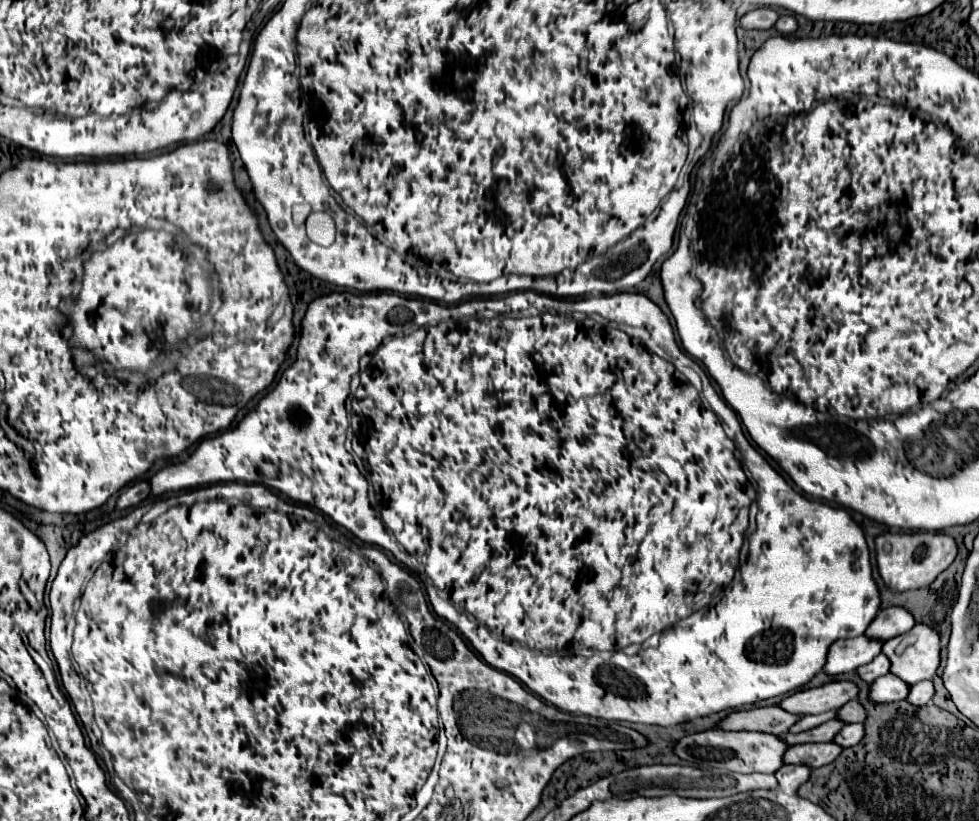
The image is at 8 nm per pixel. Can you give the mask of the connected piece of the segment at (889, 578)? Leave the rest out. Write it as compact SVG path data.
M897 532L897 534L883 534L875 540L877 548L877 564L879 574L887 586L905 592L929 586L943 570L947 570L953 560L957 558L957 542L939 532Z

